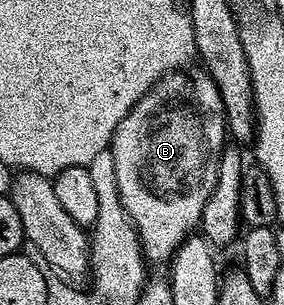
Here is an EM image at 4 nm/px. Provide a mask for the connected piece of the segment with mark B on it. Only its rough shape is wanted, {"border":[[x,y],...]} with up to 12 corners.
{"border":[[206,72],[159,79],[115,128],[146,263],[200,227],[227,145]]}

